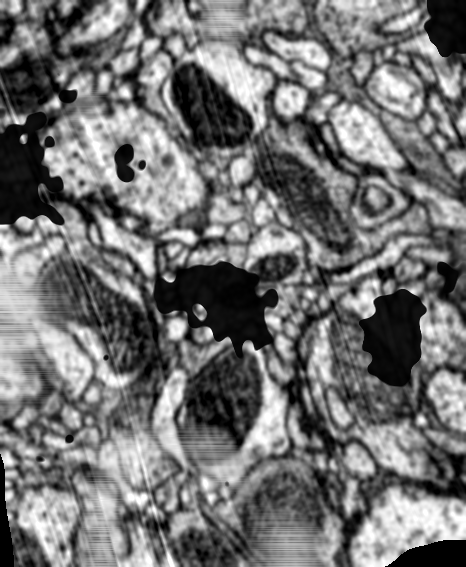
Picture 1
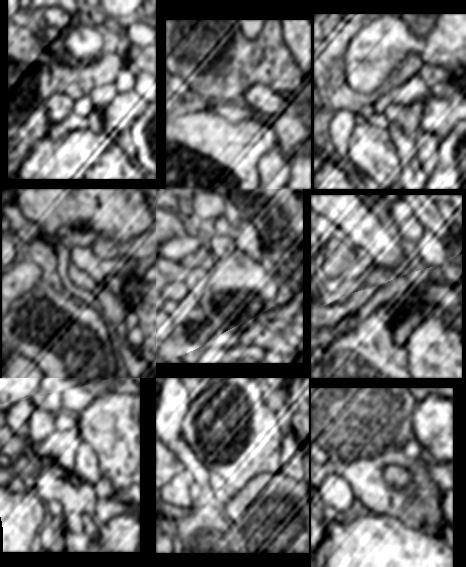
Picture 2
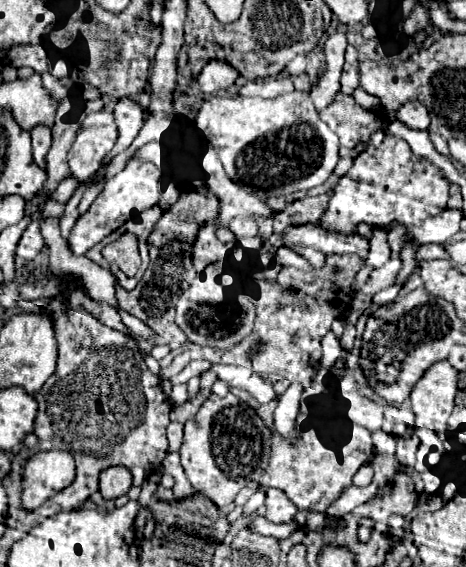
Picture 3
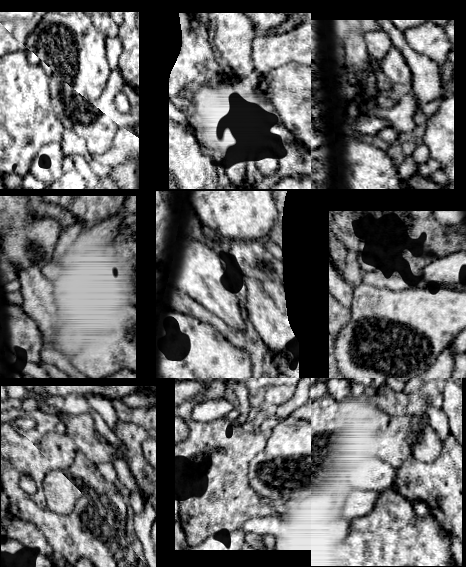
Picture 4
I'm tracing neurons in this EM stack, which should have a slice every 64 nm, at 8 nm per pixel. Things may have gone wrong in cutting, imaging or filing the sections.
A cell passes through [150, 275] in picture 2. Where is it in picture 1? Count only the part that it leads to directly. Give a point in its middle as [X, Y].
[177, 263]

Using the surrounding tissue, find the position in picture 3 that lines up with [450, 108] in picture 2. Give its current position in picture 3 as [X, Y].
[18, 93]

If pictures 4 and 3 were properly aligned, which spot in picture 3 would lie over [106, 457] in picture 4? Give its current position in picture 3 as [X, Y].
[387, 284]

